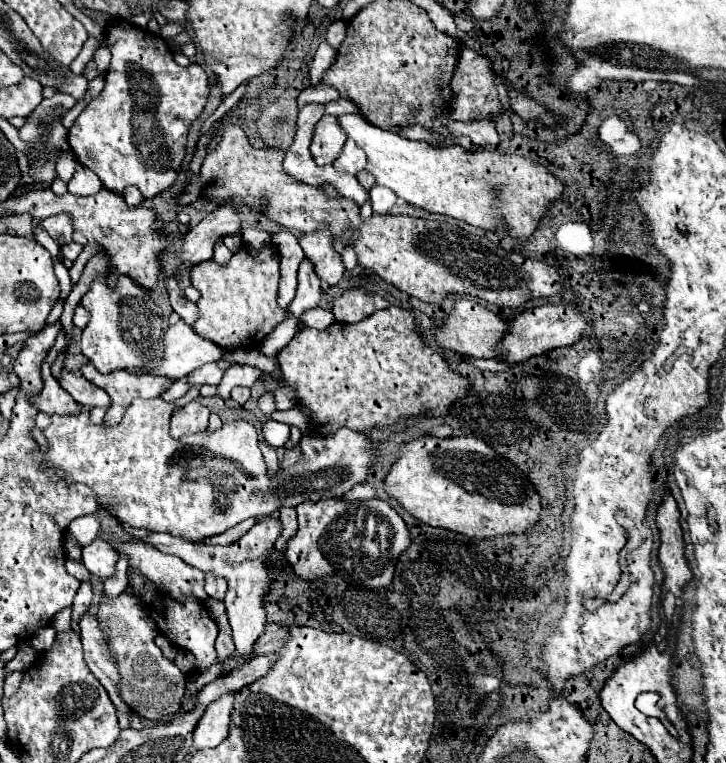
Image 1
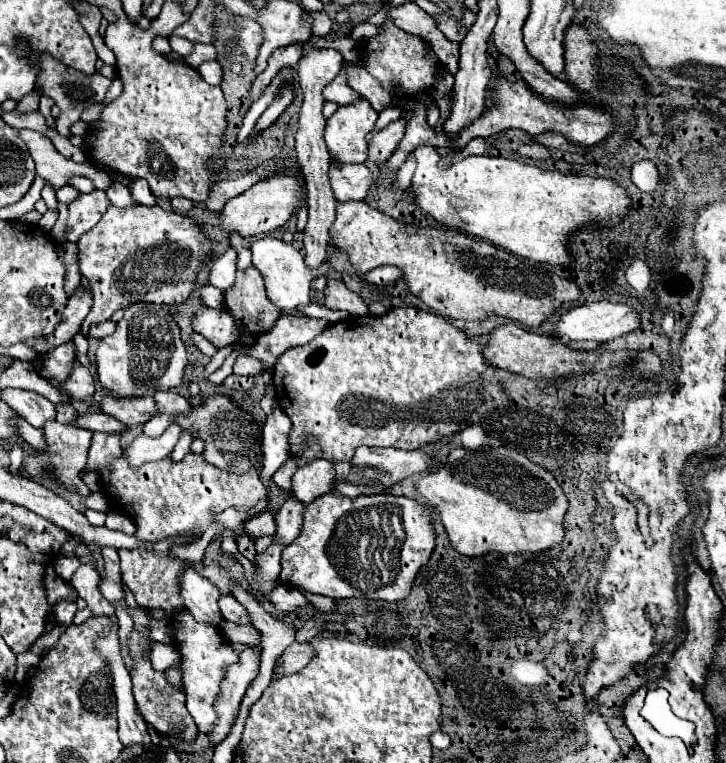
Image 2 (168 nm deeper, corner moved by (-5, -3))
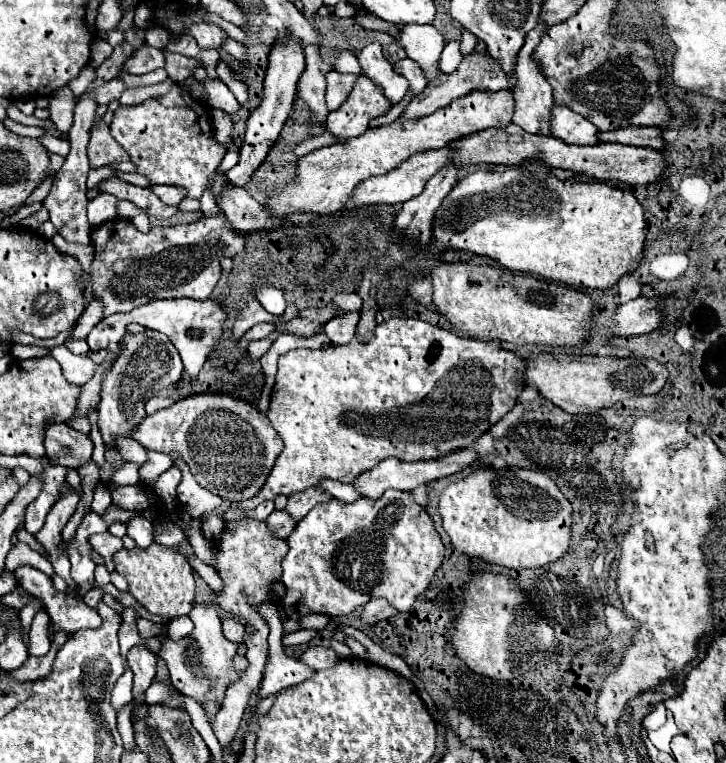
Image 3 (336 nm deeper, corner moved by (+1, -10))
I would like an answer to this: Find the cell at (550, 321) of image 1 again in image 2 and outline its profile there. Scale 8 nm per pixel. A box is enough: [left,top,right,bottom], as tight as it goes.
[556,300,640,342]

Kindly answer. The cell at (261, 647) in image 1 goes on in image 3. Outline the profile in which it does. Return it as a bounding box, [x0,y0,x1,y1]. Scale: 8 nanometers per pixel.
[360,599,398,625]

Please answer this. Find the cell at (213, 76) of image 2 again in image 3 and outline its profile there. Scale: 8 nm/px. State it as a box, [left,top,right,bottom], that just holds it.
[200,79,240,113]

